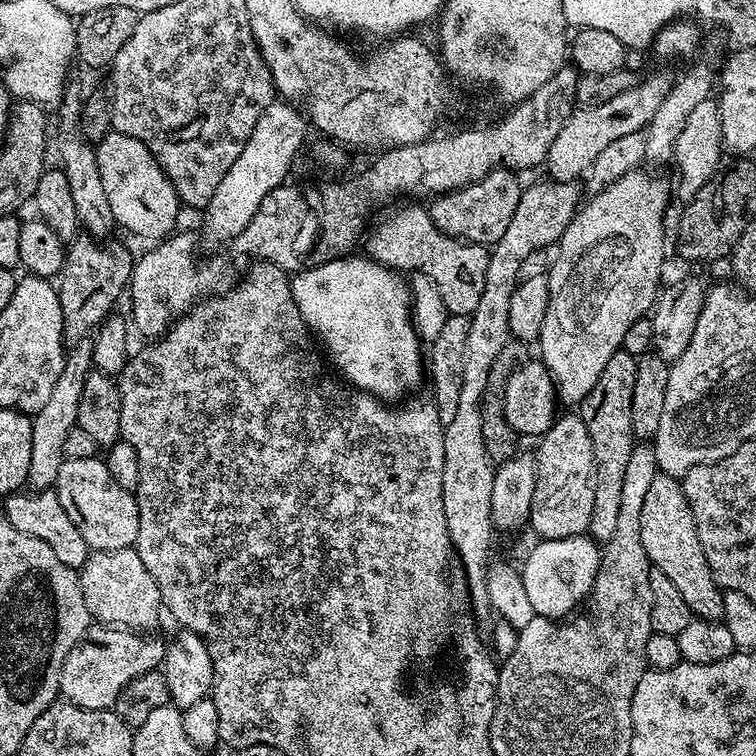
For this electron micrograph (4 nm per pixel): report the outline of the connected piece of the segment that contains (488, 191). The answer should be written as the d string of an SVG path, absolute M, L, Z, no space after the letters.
M499 168L470 186L435 197L427 205L434 226L438 226L438 230L442 230L447 236L465 240L468 244L496 244L498 238L502 238L502 233L510 226L514 210L518 210L522 183L520 184L516 176L519 175L511 168Z

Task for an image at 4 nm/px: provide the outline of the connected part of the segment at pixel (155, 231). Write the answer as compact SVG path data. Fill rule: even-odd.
M111 130L95 149L113 221L144 240L152 240L148 242L159 242L173 235L178 228L176 219L180 216L182 201L147 146L138 142L138 138Z

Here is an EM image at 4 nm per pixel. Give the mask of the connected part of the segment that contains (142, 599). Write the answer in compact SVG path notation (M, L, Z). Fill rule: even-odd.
M135 547L122 550L110 550L109 552L89 551L86 562L78 570L80 573L80 585L82 586L82 598L86 598L86 610L91 614L93 621L104 626L119 626L129 630L152 630L162 616L162 601L158 582L150 578L150 570L138 558Z

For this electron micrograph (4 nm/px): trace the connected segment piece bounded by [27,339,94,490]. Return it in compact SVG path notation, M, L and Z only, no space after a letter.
M86 339L67 349L62 366L62 374L58 374L58 382L50 394L50 399L42 410L32 416L32 437L30 438L30 474L27 487L32 490L48 490L58 478L58 470L64 465L66 438L70 430L77 428L78 401L82 398L82 386L86 386L86 378L93 371L92 340Z

